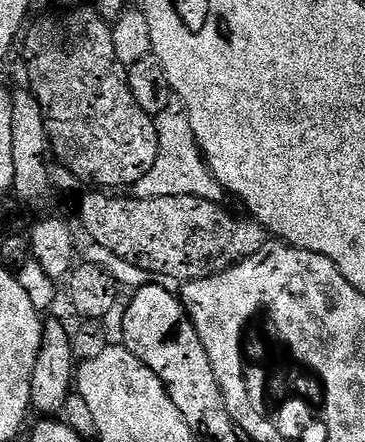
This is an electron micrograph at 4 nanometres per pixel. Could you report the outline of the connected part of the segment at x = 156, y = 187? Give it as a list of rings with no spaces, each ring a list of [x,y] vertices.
[[[170,103],[163,112],[156,114],[157,138],[159,147],[155,155],[155,167],[143,175],[131,187],[134,197],[151,199],[152,197],[178,197],[179,195],[191,195],[199,199],[216,201],[226,200],[225,188],[217,182],[213,172],[201,156],[201,150],[197,148],[197,141],[191,131],[191,119],[185,113],[185,106],[180,103]]]

